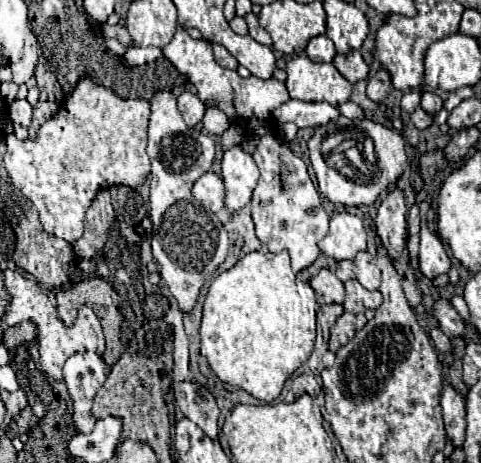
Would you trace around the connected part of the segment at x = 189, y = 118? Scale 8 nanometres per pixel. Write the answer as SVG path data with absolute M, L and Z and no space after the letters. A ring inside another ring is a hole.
M181 93L179 95L179 111L183 115L183 121L189 125L189 127L195 127L201 119L203 119L203 113L205 113L205 103L193 95L193 93Z

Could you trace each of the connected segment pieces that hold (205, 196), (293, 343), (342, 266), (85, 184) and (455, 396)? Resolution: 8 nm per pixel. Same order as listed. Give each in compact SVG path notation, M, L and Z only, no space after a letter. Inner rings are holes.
M207 171L203 173L193 189L191 189L193 197L207 209L207 211L213 211L217 213L223 205L225 205L225 185L223 185L223 179L219 175L215 175L213 171Z
M287 251L247 253L231 269L217 275L209 285L201 321L201 355L207 357L211 369L221 381L251 393L263 403L271 403L277 399L293 371L301 367L313 351L317 307L311 285L295 277Z
M339 261L335 273L337 273L337 277L339 277L341 281L355 279L355 273L353 273L353 261Z
M85 75L73 87L71 95L61 103L59 111L39 127L37 137L27 137L21 141L15 139L13 133L7 135L5 169L13 185L39 211L39 221L47 233L65 239L73 245L83 233L85 211L101 189L109 189L113 185L127 185L131 189L139 189L145 183L147 175L151 173L151 163L145 153L147 121L149 103L145 99L121 99L109 87L95 83L91 75Z
M445 383L441 391L441 409L447 437L453 441L455 447L461 447L465 439L465 397L457 393L449 383Z

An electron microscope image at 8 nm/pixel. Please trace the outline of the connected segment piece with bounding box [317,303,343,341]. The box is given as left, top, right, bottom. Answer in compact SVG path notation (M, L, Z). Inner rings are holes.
M333 303L333 305L321 305L317 311L317 323L321 325L323 337L326 341L330 337L330 329L335 325L337 317L343 313L343 305Z

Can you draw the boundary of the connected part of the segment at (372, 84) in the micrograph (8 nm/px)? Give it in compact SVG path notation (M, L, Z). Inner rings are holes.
M379 69L369 81L367 81L367 97L375 103L381 103L391 89L391 79L385 69Z

